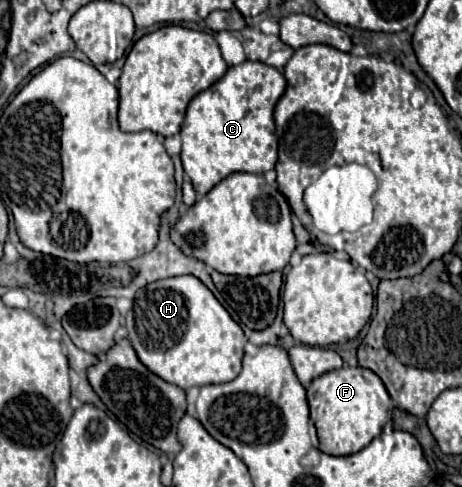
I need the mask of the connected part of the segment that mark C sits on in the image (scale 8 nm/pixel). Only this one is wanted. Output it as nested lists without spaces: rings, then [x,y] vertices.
[[[244,61],[240,65],[234,65],[226,71],[226,75],[216,81],[212,87],[196,95],[186,111],[184,123],[182,123],[182,165],[188,177],[192,179],[192,185],[200,197],[204,197],[214,185],[218,185],[222,179],[226,179],[230,173],[246,171],[246,173],[266,173],[274,169],[276,165],[276,153],[278,153],[278,139],[274,133],[274,107],[278,99],[286,91],[286,79],[284,75],[260,61]]]

